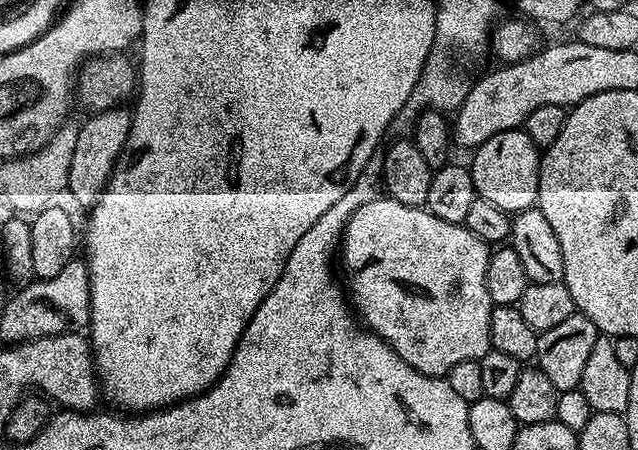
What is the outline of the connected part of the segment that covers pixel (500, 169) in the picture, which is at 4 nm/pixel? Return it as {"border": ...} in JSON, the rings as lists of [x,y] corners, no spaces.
{"border":[[[525,129],[500,132],[477,147],[473,154],[474,159],[468,162],[468,169],[478,197],[496,204],[496,208],[511,216],[531,209],[537,203],[540,147],[528,137]]]}

